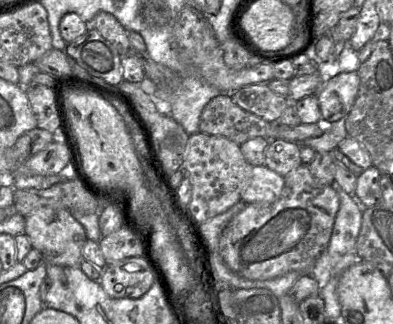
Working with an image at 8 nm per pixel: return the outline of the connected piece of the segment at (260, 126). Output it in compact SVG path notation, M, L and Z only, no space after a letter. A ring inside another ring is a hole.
M221 93L206 104L200 115L199 132L225 137L238 145L255 137L277 140L275 139L275 125L278 122L268 122L251 112L243 110L231 100L229 94Z

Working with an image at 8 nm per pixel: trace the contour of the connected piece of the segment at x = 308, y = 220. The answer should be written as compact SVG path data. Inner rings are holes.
M301 164L284 177L284 188L280 197L272 204L247 204L232 218L223 230L219 252L230 270L249 280L270 280L290 272L310 273L317 259L327 247L337 212L340 198L331 185L321 183L311 173L308 164Z

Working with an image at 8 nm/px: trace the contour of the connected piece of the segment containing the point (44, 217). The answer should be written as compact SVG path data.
M41 207L25 217L24 234L28 236L32 248L42 255L42 263L65 267L79 267L82 263L83 247L87 241L84 227L72 213L58 207Z

